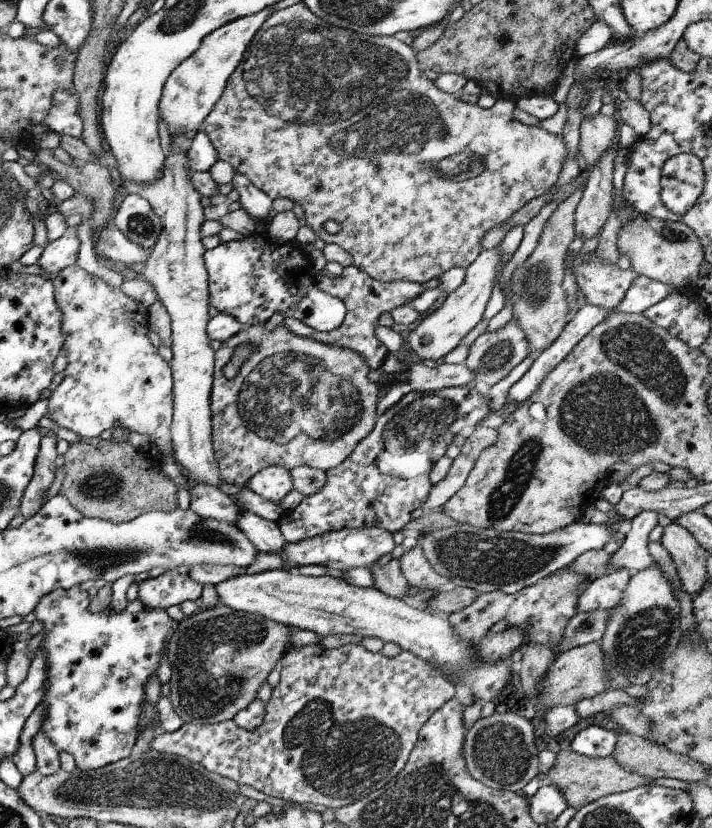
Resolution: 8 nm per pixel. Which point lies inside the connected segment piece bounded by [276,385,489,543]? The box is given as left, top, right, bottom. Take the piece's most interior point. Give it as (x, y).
(384, 478)

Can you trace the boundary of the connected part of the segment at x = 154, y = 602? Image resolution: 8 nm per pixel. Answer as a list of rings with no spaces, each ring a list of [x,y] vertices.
[[[178,566],[152,578],[146,578],[137,585],[137,596],[147,609],[160,608],[185,601],[194,601],[201,594],[202,586],[190,577],[188,566]]]

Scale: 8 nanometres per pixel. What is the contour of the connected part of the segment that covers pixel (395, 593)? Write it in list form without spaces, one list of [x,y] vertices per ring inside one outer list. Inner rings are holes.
[[[390,559],[383,566],[375,561],[363,567],[367,567],[372,574],[372,587],[384,592],[387,596],[401,599],[402,596],[411,594],[410,586],[399,571],[397,559]]]

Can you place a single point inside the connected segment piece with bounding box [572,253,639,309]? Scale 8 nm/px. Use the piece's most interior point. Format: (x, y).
(603, 285)

